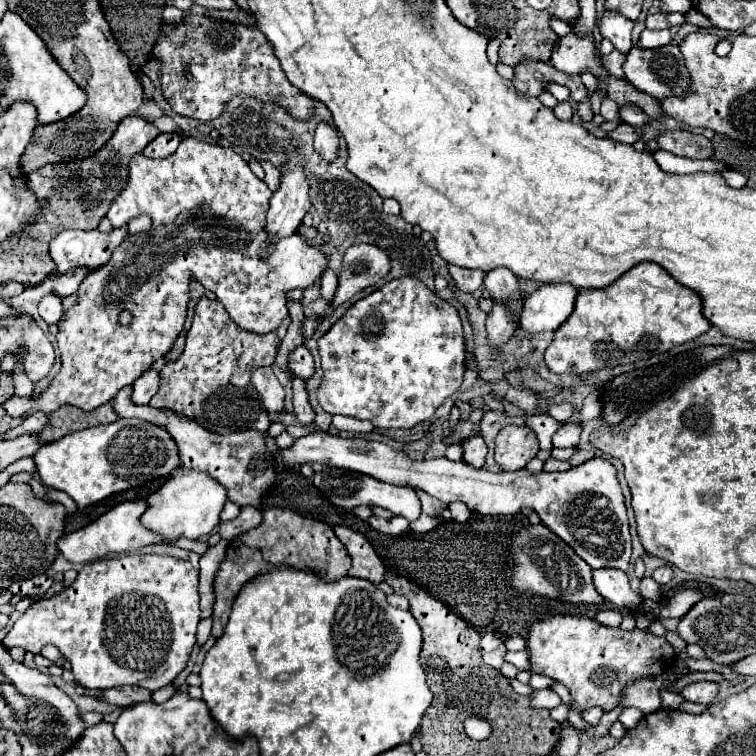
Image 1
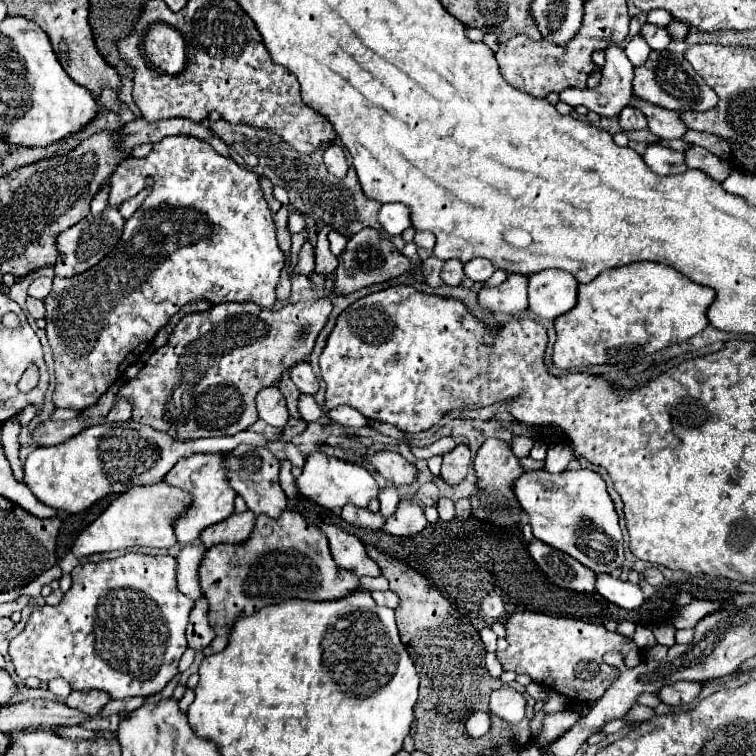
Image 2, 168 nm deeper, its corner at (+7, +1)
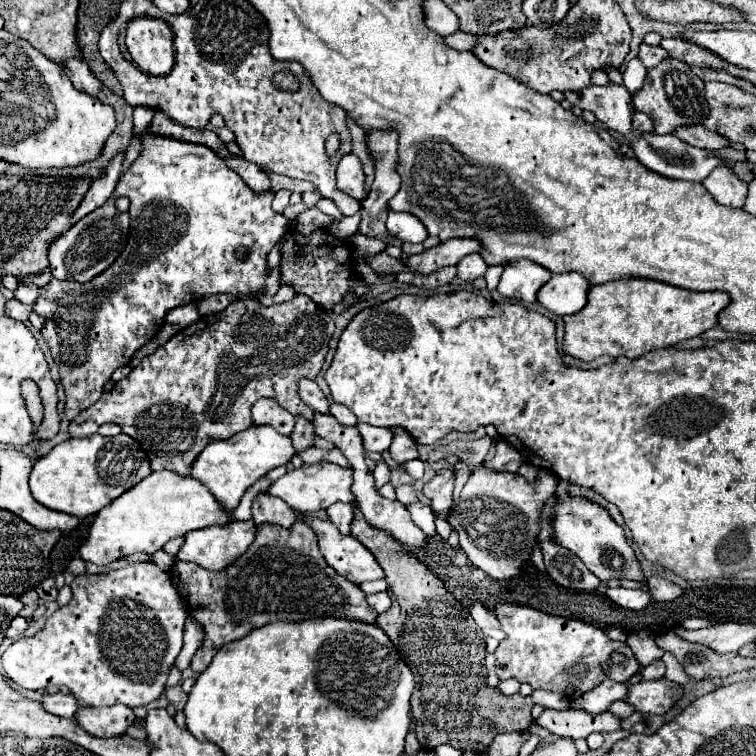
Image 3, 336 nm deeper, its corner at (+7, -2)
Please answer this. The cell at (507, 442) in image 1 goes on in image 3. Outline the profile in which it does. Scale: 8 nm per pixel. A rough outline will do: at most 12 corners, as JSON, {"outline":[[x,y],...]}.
{"outline":[[477,468],[449,516],[497,580],[529,566],[557,478]]}

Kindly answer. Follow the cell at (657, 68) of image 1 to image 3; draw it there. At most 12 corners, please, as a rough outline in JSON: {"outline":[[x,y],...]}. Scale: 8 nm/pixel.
{"outline":[[665,58],[633,96],[655,134],[703,124],[703,80]]}

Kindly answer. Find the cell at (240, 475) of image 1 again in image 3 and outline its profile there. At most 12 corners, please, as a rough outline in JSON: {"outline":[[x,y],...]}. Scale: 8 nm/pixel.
{"outline":[[259,494],[255,524],[291,528],[297,512],[281,498]]}

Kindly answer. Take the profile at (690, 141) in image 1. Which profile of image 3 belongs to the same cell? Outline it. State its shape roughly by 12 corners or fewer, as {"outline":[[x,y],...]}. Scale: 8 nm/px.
{"outline":[[715,168],[703,186],[723,206],[743,208],[747,184]]}

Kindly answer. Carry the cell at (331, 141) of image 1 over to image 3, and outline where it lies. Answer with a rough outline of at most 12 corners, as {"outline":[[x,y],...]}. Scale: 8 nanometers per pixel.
{"outline":[[355,154],[337,168],[337,188],[365,200],[365,174]]}

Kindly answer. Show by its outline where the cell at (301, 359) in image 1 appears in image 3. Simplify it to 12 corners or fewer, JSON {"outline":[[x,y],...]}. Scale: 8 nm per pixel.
{"outline":[[315,380],[299,382],[299,396],[315,412],[331,414]]}

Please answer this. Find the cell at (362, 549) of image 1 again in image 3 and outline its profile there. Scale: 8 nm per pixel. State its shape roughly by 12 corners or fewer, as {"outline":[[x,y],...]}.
{"outline":[[309,520],[327,564],[363,584],[383,578],[375,556],[329,520]]}

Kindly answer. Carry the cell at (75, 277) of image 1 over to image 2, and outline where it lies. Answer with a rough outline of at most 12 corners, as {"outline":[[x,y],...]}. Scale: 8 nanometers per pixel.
{"outline":[[39,277],[29,285],[29,295],[45,301],[53,279]]}

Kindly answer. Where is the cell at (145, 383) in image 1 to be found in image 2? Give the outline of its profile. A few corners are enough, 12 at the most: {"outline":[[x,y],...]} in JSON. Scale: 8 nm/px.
{"outline":[[117,401],[107,421],[131,419],[133,405],[129,401]]}

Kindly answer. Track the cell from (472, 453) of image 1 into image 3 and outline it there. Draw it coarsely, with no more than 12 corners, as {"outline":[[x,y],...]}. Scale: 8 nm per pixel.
{"outline":[[437,472],[423,486],[435,516],[451,510],[455,474]]}

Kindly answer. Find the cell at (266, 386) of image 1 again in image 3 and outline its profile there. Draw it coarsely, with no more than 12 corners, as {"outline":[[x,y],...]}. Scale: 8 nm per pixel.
{"outline":[[273,398],[257,400],[251,408],[255,424],[291,434],[295,418]]}

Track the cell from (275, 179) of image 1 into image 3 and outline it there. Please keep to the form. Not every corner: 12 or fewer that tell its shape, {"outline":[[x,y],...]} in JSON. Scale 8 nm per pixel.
{"outline":[[275,192],[273,210],[277,214],[287,208],[291,192]]}

